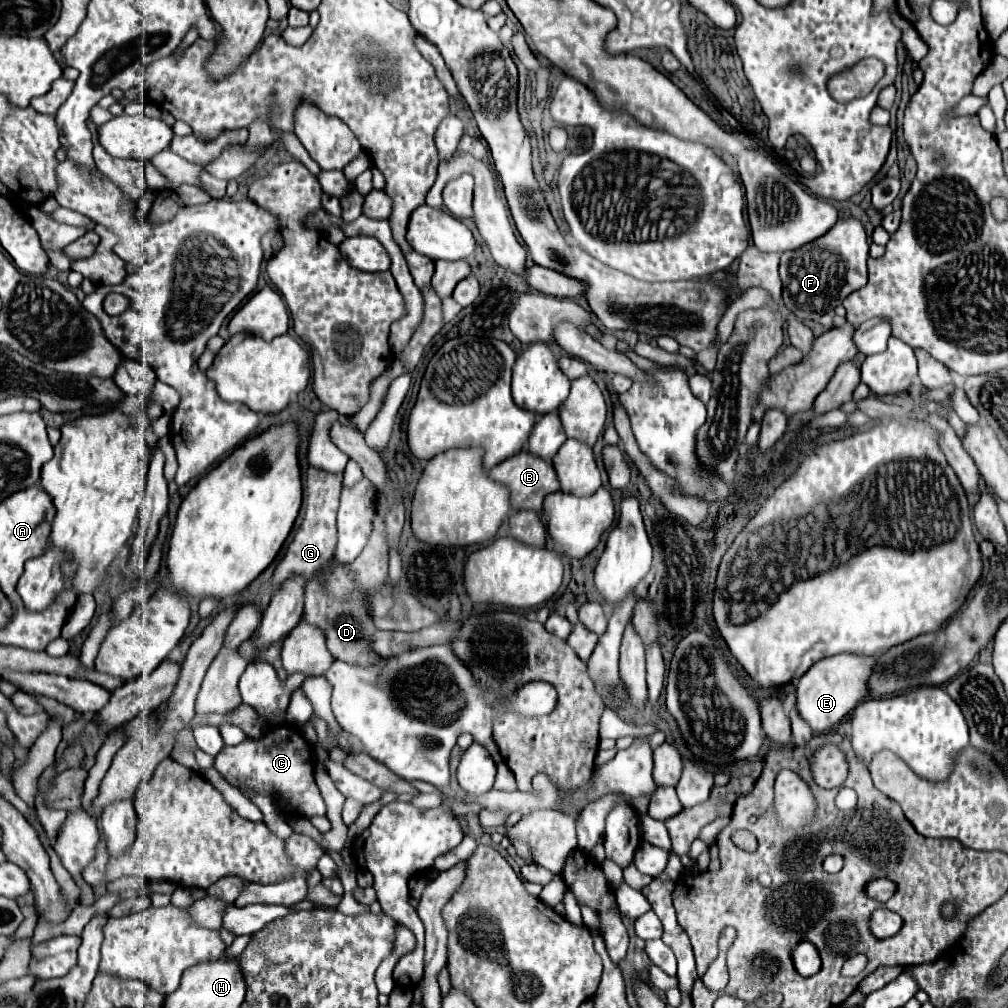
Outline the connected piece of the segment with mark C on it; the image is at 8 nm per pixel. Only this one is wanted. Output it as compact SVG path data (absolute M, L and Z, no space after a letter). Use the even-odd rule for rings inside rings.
M284 724L268 730L258 740L244 740L238 746L226 746L214 760L214 768L230 784L248 786L256 794L266 796L266 792L278 794L278 804L298 816L326 816L326 804L316 786L311 746L298 728Z

